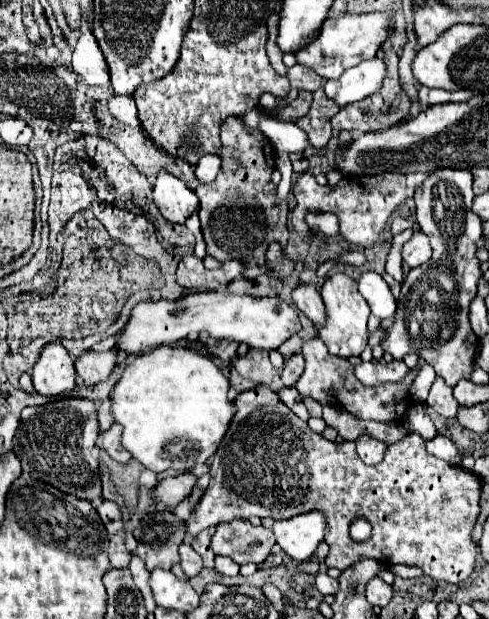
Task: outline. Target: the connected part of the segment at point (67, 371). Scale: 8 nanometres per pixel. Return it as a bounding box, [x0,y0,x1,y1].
[32,341,74,395]

